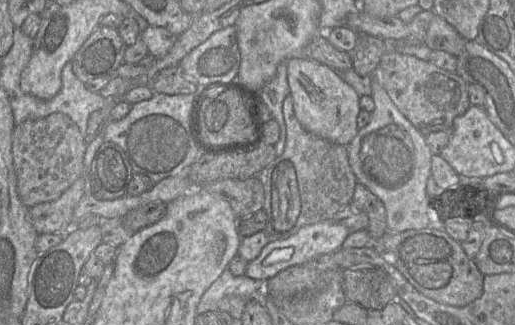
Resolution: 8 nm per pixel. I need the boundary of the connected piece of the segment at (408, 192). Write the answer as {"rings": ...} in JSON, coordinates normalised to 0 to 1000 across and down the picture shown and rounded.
{"rings":[[[734,225],[720,249],[720,298],[728,329],[718,375],[695,400],[674,449],[678,502],[693,560],[713,575],[746,628],[751,658],[751,714],[833,702],[837,686],[858,683],[831,634],[829,554],[837,538],[839,468],[827,428],[773,338],[738,255]]]}

